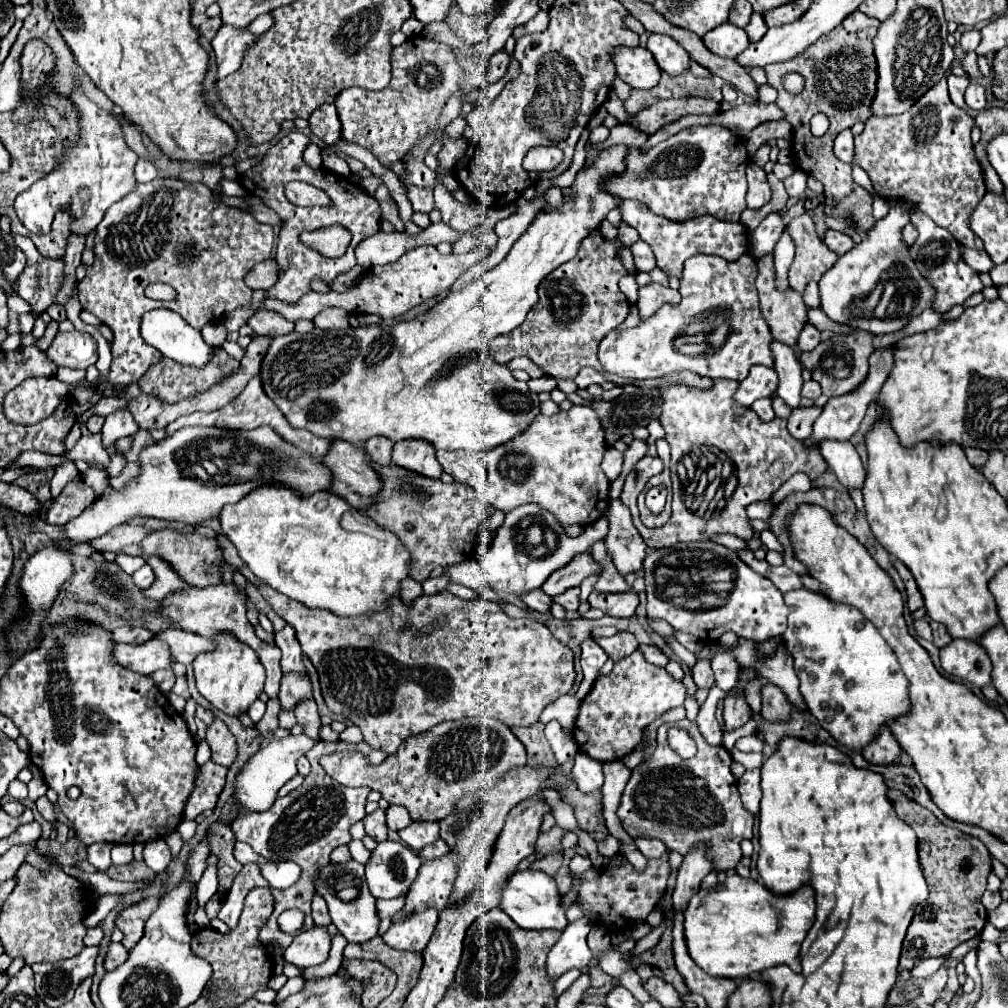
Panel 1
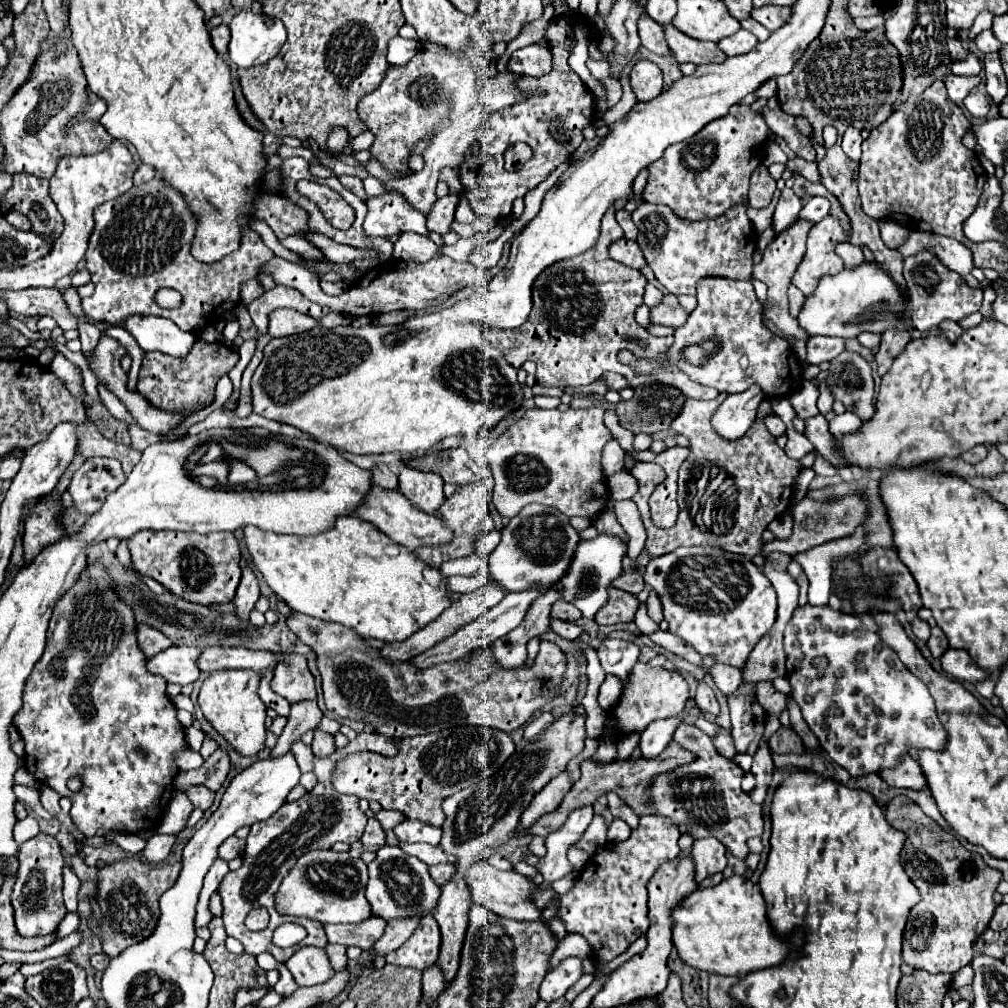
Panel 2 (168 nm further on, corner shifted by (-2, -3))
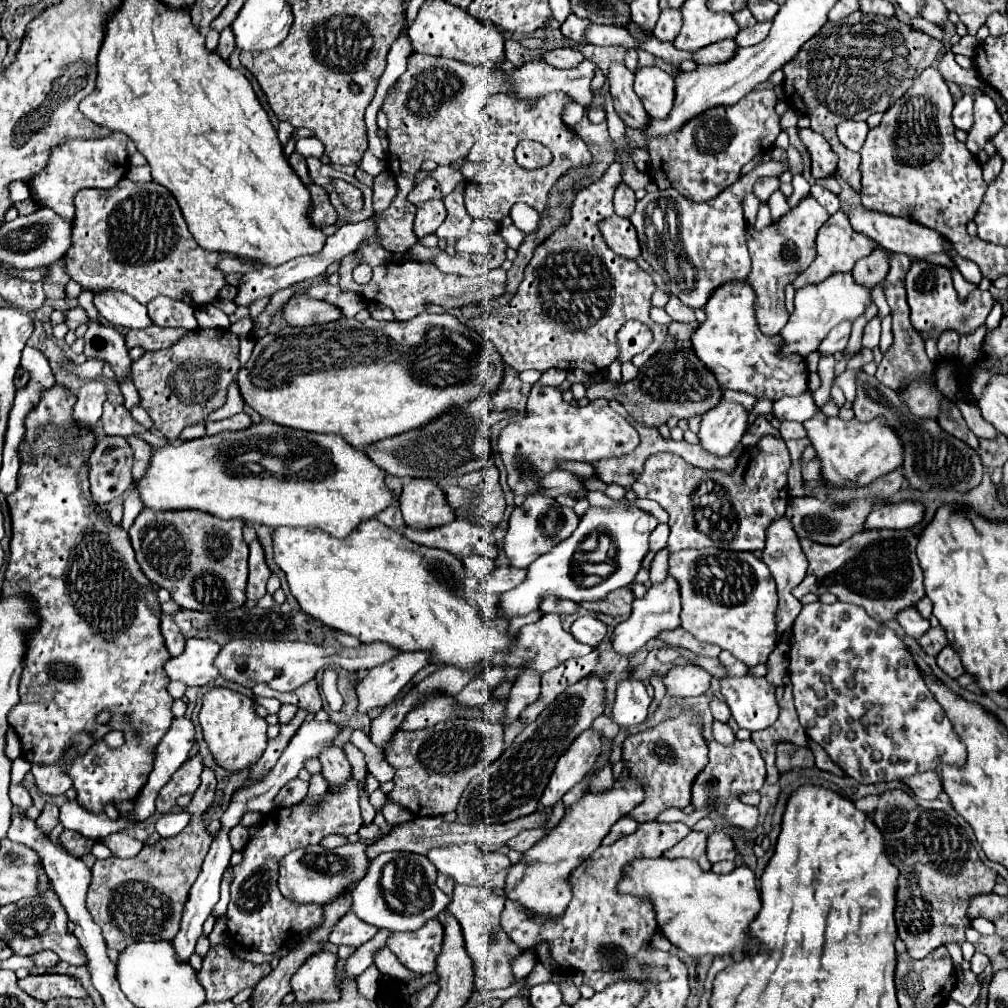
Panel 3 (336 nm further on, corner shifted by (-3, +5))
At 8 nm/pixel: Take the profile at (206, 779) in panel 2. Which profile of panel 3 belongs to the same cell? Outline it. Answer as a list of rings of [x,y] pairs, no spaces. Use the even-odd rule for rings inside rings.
[[[203,768],[201,786],[185,808],[193,814],[189,826],[173,838],[163,838],[155,844],[145,844],[133,858],[105,858],[91,868],[91,884],[87,890],[87,910],[99,924],[107,948],[121,952],[137,940],[171,940],[181,922],[181,910],[187,900],[191,884],[201,872],[203,858],[209,852],[211,836],[203,824],[201,814],[213,802],[217,778],[213,768]]]

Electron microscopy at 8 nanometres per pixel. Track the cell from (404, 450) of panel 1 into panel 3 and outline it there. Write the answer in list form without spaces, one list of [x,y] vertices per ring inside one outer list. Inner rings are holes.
[[[409,480],[401,494],[403,520],[413,528],[435,528],[451,522],[453,510],[447,504],[441,486],[433,480]]]

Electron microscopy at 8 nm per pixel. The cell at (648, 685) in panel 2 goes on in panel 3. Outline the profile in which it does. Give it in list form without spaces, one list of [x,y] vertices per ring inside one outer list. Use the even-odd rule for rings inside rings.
[[[695,664],[673,666],[663,678],[667,694],[671,698],[687,698],[687,696],[705,694],[709,688],[709,680],[711,680],[711,674]]]

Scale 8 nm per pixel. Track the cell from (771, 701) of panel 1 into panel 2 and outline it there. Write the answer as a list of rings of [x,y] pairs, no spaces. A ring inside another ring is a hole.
[[[780,728],[770,740],[768,746],[774,754],[788,754],[788,752],[796,752],[802,754],[804,746],[802,740],[798,738],[798,734],[794,734],[790,728]]]

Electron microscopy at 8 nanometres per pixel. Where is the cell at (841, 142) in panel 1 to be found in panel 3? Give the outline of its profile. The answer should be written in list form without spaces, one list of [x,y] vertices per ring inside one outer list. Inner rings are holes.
[[[845,120],[837,126],[837,136],[839,140],[853,152],[859,152],[865,138],[867,138],[867,122],[855,122],[855,120]]]

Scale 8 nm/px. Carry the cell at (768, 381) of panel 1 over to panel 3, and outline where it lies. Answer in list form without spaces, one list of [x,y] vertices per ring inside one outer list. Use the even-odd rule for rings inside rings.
[[[719,400],[701,420],[701,446],[717,456],[727,456],[747,432],[747,410],[739,402]]]

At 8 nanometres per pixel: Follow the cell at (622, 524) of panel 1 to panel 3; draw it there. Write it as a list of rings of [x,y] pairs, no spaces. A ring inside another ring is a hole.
[[[657,524],[657,528],[649,536],[649,550],[651,552],[663,550],[665,544],[667,544],[667,536],[669,536],[669,526],[667,524]]]

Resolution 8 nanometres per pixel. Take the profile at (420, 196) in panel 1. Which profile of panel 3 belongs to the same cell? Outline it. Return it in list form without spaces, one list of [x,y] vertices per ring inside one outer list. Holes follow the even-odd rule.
[[[459,182],[455,186],[455,190],[443,198],[445,208],[447,208],[447,218],[445,222],[437,228],[437,236],[439,238],[447,238],[447,240],[457,240],[463,238],[469,232],[469,224],[471,224],[471,216],[467,216],[467,210],[463,206],[463,192],[465,192],[467,182]]]

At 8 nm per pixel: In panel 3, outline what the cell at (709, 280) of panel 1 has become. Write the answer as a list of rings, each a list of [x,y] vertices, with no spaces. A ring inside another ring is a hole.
[[[735,280],[723,284],[723,288],[715,288],[703,310],[707,318],[691,334],[691,344],[695,356],[715,374],[721,388],[743,390],[755,398],[769,400],[799,396],[807,390],[809,370],[805,360],[801,356],[779,356],[783,338],[779,334],[767,336],[759,332],[759,322],[755,320],[755,292],[747,280]]]

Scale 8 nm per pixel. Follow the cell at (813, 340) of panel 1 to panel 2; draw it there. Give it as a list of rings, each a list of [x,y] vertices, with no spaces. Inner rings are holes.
[[[812,336],[812,338],[808,338],[808,356],[806,356],[806,360],[810,364],[820,364],[820,362],[826,362],[826,360],[834,360],[844,350],[846,348],[844,348],[842,338]]]

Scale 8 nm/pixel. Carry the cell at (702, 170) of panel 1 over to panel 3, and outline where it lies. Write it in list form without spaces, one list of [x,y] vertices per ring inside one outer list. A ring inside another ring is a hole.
[[[753,90],[741,98],[735,106],[717,106],[701,116],[689,120],[679,132],[665,138],[649,140],[649,176],[659,190],[675,188],[681,196],[691,202],[705,202],[715,198],[721,190],[731,186],[741,168],[755,156],[767,152],[779,128],[779,114],[775,112],[775,92]]]

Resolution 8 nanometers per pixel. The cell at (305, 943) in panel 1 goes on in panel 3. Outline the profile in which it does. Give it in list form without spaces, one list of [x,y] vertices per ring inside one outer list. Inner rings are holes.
[[[321,950],[309,956],[291,978],[291,988],[299,1002],[339,1000],[339,990],[333,984],[337,966],[337,954]]]

